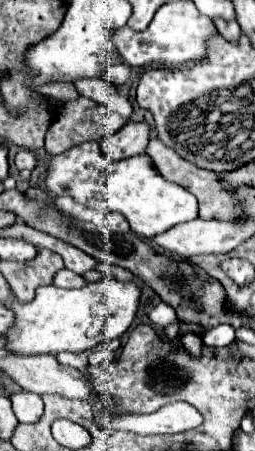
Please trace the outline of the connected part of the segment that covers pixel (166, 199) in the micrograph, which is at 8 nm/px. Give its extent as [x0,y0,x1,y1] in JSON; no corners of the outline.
[46,142,198,238]

